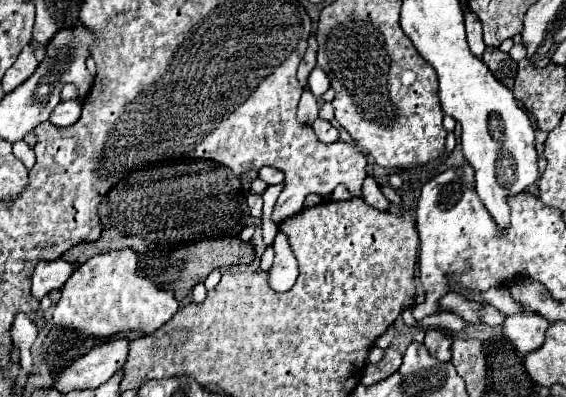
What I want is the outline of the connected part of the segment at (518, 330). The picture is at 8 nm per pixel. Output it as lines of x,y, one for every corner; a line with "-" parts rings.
519,312
515,316
509,316
503,324
507,338
515,344
515,348
521,354
537,350
543,344
547,326
549,322
543,320
543,316
531,312

